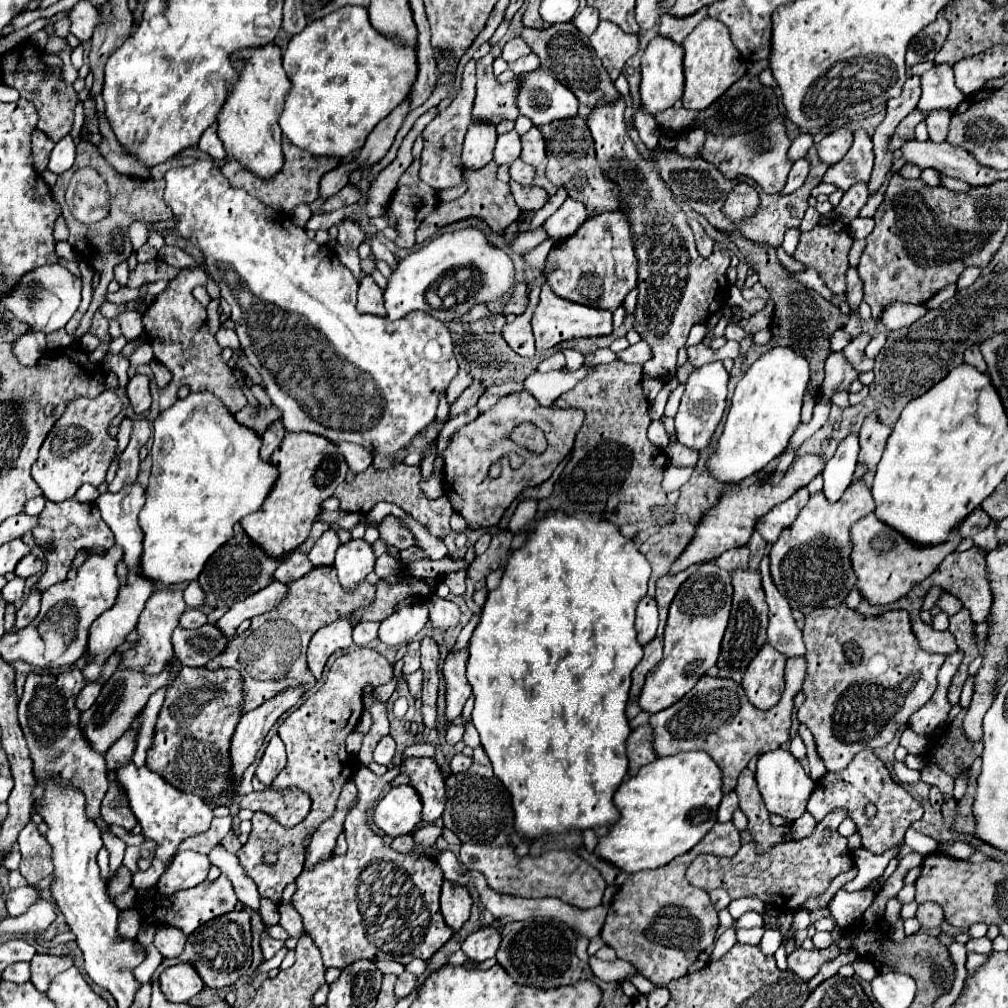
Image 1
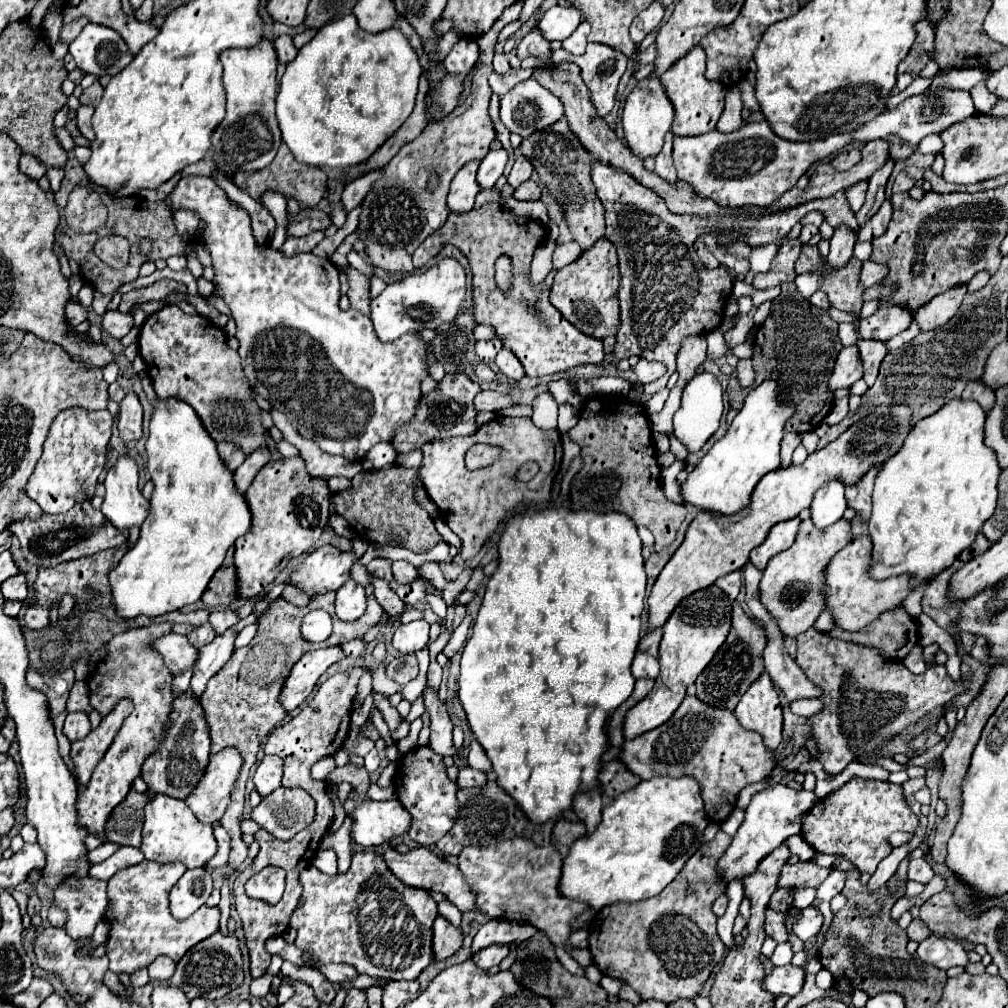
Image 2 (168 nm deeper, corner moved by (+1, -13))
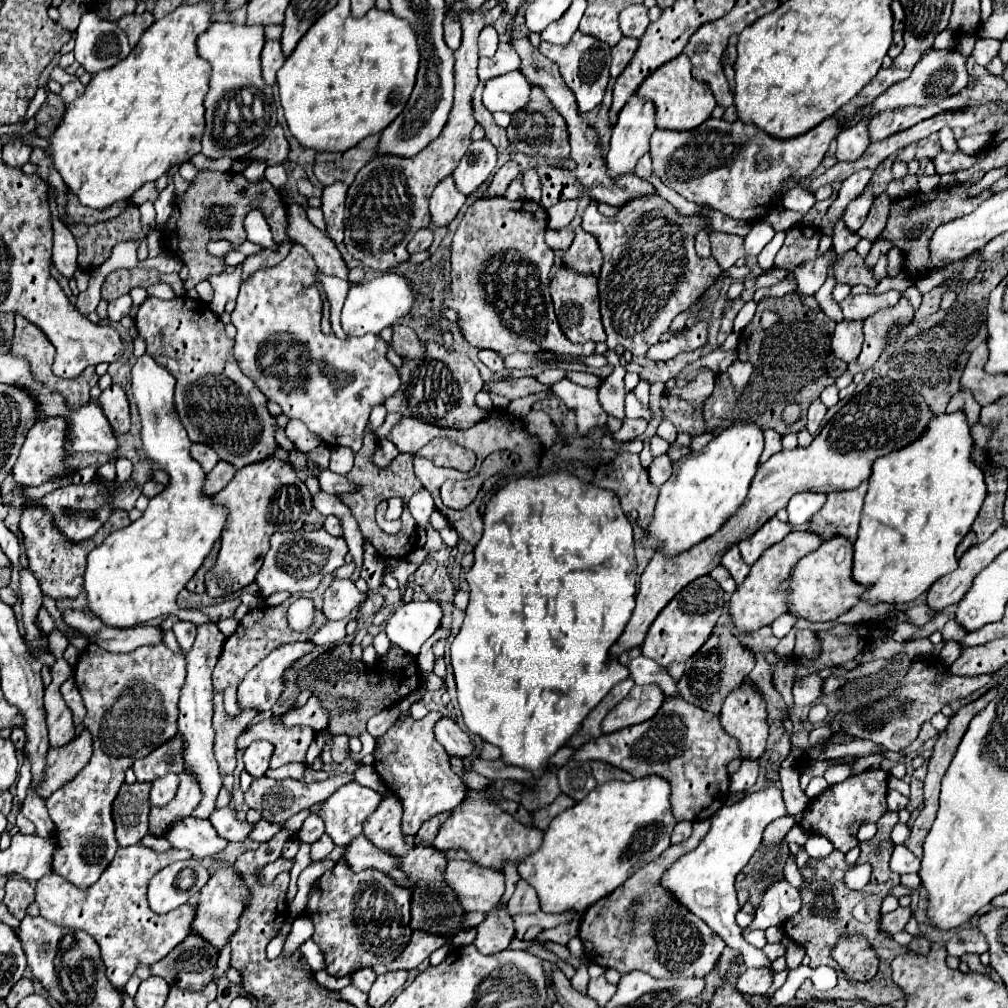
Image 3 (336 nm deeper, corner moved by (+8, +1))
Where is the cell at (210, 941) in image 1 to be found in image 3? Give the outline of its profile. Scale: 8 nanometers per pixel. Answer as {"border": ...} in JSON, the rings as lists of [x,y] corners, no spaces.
{"border":[[[191,934],[181,944],[177,944],[163,960],[155,962],[151,966],[151,972],[165,978],[171,986],[203,990],[209,982],[213,982],[217,960],[219,950],[215,950],[199,934]]]}

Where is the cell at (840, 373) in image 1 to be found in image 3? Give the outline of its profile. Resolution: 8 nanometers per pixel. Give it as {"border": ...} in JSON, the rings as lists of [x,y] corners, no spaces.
{"border":[[[841,322],[837,324],[833,338],[831,338],[831,346],[833,346],[833,354],[843,360],[845,364],[851,364],[859,358],[859,350],[863,346],[863,332],[861,332],[863,322]]]}

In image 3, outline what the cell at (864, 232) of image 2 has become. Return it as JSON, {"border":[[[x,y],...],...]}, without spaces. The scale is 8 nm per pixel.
{"border":[[[883,192],[875,198],[871,210],[869,210],[869,216],[865,220],[865,224],[857,230],[857,234],[861,238],[869,238],[871,242],[875,240],[877,234],[881,234],[881,228],[887,224],[887,216],[889,216],[889,204],[891,204],[891,198]]]}

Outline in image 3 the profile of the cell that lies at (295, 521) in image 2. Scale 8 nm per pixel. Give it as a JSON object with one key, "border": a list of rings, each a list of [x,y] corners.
{"border":[[[279,456],[253,462],[253,466],[243,466],[243,470],[239,470],[235,478],[219,494],[215,494],[213,500],[227,506],[229,516],[221,534],[217,566],[205,576],[207,594],[211,598],[227,596],[249,586],[269,550],[271,534],[301,530],[313,510],[313,496],[309,488],[299,484],[293,466],[283,462]]]}

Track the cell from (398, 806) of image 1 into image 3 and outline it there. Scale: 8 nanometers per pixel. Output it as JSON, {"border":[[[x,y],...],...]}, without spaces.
{"border":[[[355,780],[343,784],[335,794],[331,794],[323,808],[317,812],[325,822],[325,832],[335,844],[347,844],[351,838],[363,834],[363,822],[373,814],[383,796]]]}

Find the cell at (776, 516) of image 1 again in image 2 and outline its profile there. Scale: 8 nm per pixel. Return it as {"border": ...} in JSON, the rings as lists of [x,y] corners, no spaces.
{"border":[[[792,518],[792,520],[786,520],[786,522],[778,522],[768,538],[750,552],[750,562],[758,568],[758,570],[764,570],[768,560],[774,558],[776,554],[788,550],[794,540],[796,540],[796,534],[798,534],[798,526],[800,526],[800,520],[798,518]]]}

